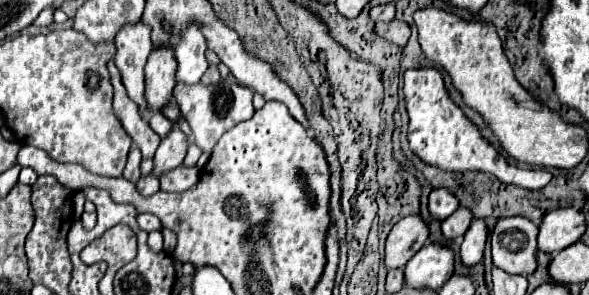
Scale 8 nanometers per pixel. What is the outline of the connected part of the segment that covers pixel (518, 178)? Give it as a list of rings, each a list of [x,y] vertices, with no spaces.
[[[416,68],[404,72],[404,100],[408,112],[408,144],[410,150],[430,166],[438,166],[446,172],[466,172],[480,170],[490,172],[506,184],[516,184],[526,190],[534,186],[546,186],[552,174],[546,170],[520,170],[504,162],[500,154],[494,156],[494,148],[480,136],[478,128],[468,122],[462,110],[448,98],[444,80],[436,68]]]

